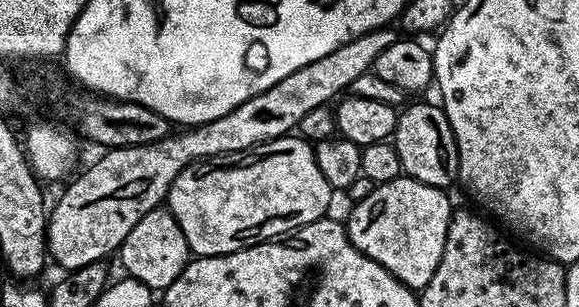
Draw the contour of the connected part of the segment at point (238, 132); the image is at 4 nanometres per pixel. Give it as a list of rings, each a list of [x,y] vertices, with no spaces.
[[[381,27],[349,41],[335,52],[284,77],[266,92],[237,105],[219,120],[177,132],[181,134],[174,133],[155,144],[106,149],[102,153],[105,155],[90,170],[81,175],[78,173],[68,183],[70,186],[54,206],[52,203],[47,214],[48,257],[52,261],[54,258],[62,266],[62,271],[72,272],[105,260],[112,250],[113,253],[120,251],[127,232],[131,232],[147,212],[158,209],[166,201],[175,176],[179,176],[183,168],[198,161],[246,153],[271,139],[286,137],[300,125],[308,112],[328,105],[333,96],[338,97],[343,92],[341,90],[346,91],[359,76],[368,73],[380,52],[399,40],[398,31],[394,30]]]

